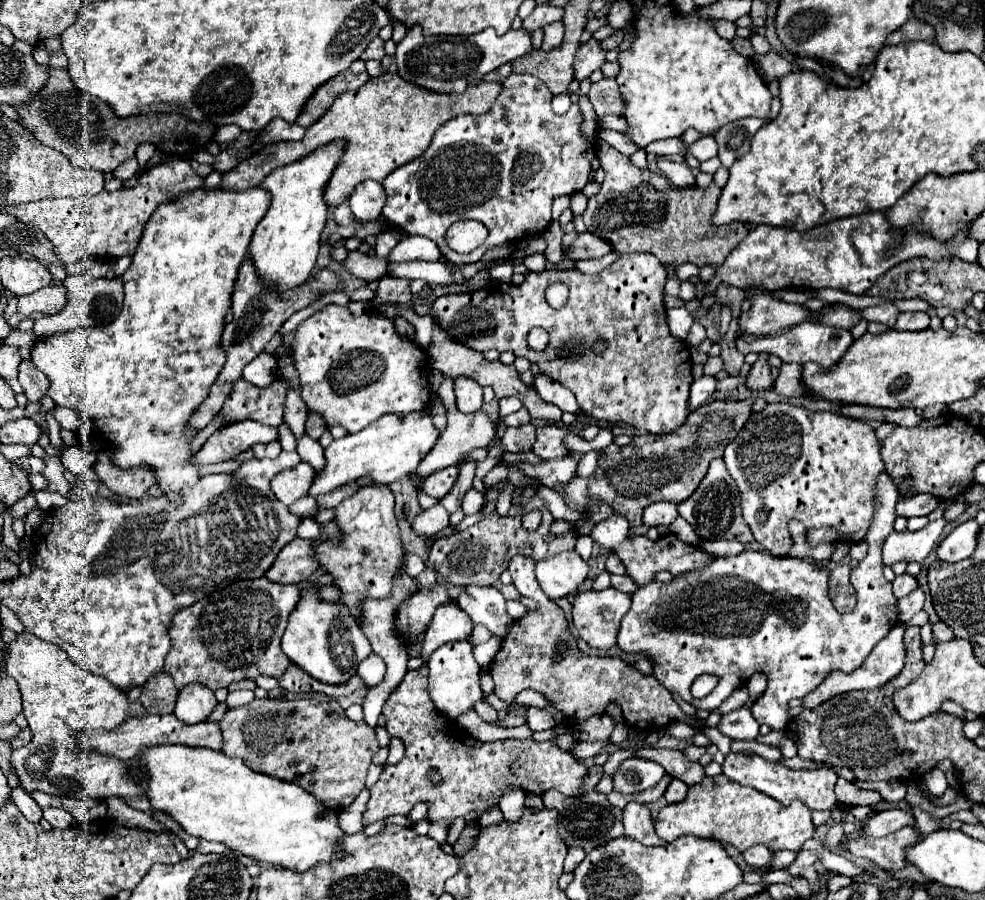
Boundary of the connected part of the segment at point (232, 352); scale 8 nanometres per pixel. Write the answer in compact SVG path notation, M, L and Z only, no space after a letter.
M245 260L241 264L237 280L235 280L233 296L231 296L233 320L225 326L223 336L221 336L221 350L225 352L227 360L225 360L223 370L219 372L217 380L213 382L213 388L209 390L209 396L201 402L197 412L189 418L189 432L199 432L213 420L213 416L221 410L227 394L231 392L233 382L241 378L243 368L263 352L265 344L283 326L283 322L293 312L313 304L319 296L323 296L327 292L345 292L341 278L331 268L317 270L317 274L313 274L309 280L305 280L305 284L301 288L293 288L293 292L285 292L285 296L269 296L269 292L265 292L265 288L261 288L261 280L257 280L257 272L253 272L253 264L249 264L249 260Z

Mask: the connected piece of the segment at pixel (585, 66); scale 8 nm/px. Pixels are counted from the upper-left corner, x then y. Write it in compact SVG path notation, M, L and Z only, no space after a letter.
M595 38L581 44L575 54L575 80L581 82L583 78L589 78L591 72L599 70L605 64L605 54L601 42Z

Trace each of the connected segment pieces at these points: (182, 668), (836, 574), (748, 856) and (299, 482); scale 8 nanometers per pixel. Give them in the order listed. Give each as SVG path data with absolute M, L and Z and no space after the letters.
M263 576L225 586L213 592L209 600L199 600L179 610L169 628L171 650L163 672L173 676L179 690L191 682L199 682L213 692L231 682L257 678L259 674L279 678L289 664L279 642L297 600L299 586L273 584Z
M837 566L829 572L829 596L839 612L851 612L855 608L855 590L849 582L849 566Z
M757 844L751 846L749 850L743 852L743 858L749 866L767 866L773 860L775 852L771 848L765 848L765 844Z
M299 462L295 468L277 474L271 480L271 490L283 504L293 504L293 500L309 494L309 484L313 482L313 476L315 470L307 462Z

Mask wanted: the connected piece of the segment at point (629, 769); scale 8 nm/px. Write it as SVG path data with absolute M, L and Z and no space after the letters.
M627 758L613 774L613 790L619 790L621 794L635 794L639 790L659 784L663 776L665 770L657 762L643 758Z

